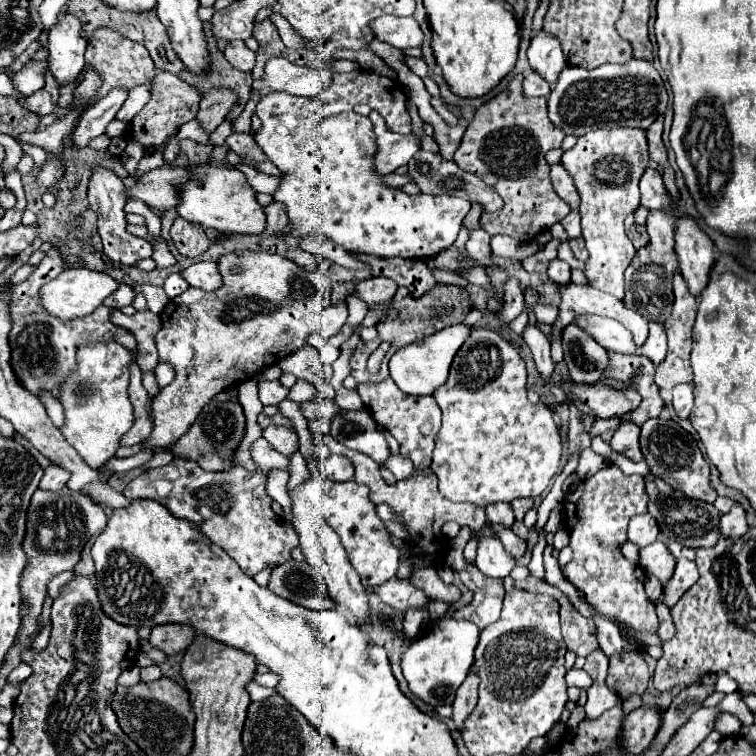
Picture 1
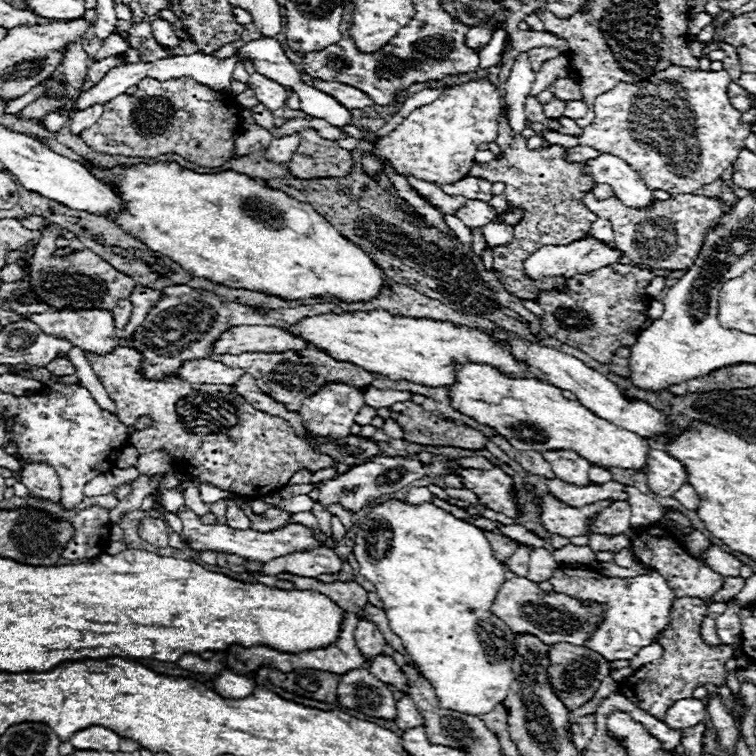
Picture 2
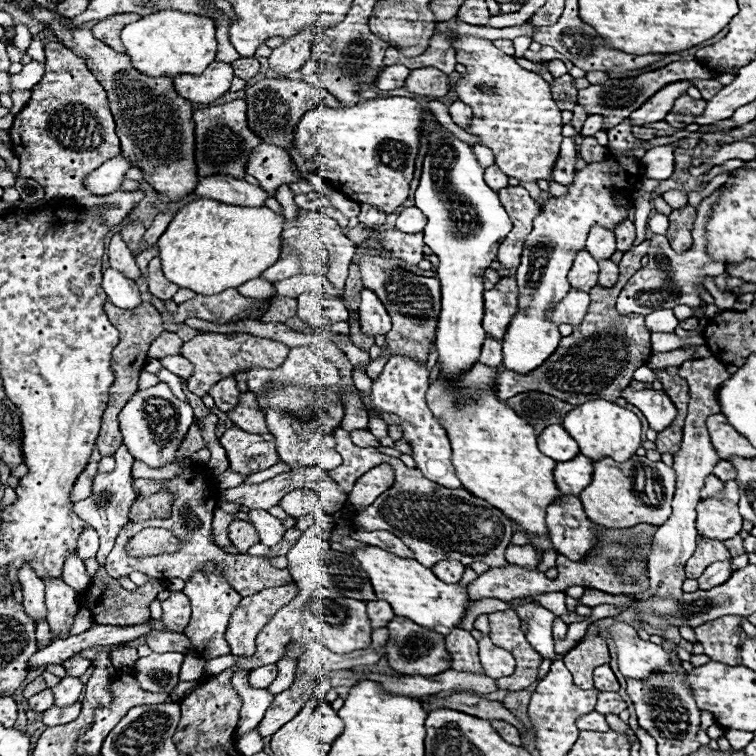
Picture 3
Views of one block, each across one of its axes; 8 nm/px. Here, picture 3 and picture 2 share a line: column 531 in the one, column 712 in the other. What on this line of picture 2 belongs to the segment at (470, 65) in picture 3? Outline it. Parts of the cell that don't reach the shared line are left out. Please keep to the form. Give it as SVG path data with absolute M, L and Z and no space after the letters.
M668 66L636 84L618 82L612 90L596 96L596 118L578 140L598 152L620 156L636 170L648 190L694 192L722 176L752 132L752 124L740 122L742 114L730 104L730 82L726 70L710 72L682 66Z

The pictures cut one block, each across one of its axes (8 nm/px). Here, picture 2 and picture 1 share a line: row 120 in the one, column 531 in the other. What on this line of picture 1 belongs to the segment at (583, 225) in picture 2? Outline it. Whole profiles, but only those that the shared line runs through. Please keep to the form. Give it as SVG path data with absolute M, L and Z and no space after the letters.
M520 498L520 500L514 500L514 502L512 502L512 510L514 510L516 520L522 520L524 514L526 514L532 506L534 506L532 498Z

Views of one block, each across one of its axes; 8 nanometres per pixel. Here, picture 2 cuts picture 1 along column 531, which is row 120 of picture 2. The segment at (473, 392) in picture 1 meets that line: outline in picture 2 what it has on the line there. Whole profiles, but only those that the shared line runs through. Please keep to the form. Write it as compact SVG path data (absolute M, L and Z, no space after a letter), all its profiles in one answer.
M488 76L458 84L454 88L448 88L438 100L416 108L390 134L376 138L374 144L368 150L364 150L364 156L362 156L364 172L370 174L370 176L378 174L382 170L384 162L388 160L390 166L402 176L414 176L414 178L420 178L420 180L426 180L426 182L432 182L432 184L456 184L474 166L474 156L478 152L478 144L496 142L500 110L502 110L500 92Z

